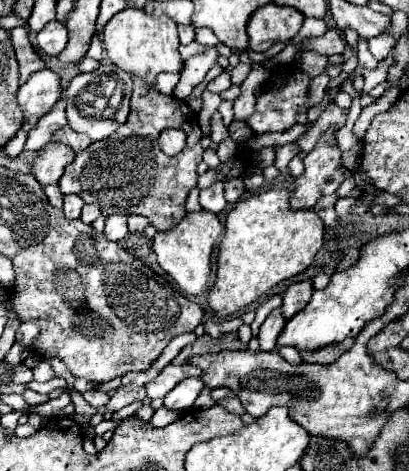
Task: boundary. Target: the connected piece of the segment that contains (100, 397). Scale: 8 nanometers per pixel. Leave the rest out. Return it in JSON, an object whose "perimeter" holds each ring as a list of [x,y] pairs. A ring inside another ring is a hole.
{"perimeter":[[[91,389],[91,391],[85,391],[85,401],[97,409],[97,407],[103,407],[109,401],[109,395],[101,389]]]}

